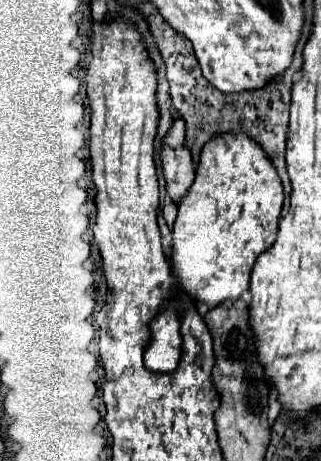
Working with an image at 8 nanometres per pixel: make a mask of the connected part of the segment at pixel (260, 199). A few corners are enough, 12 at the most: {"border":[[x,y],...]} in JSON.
{"border":[[241,132],[201,148],[179,204],[179,288],[209,308],[249,288],[283,184]]}

